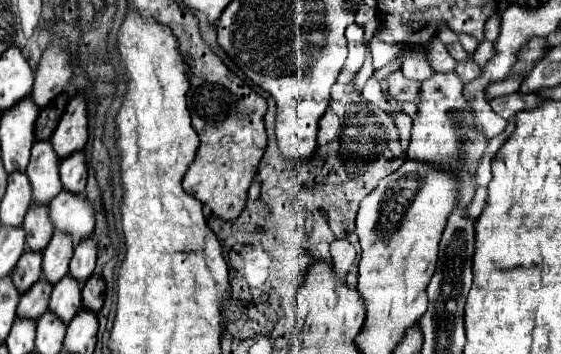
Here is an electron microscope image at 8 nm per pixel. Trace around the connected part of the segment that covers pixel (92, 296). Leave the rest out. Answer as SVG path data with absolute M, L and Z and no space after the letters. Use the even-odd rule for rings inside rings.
M95 274L83 286L83 308L99 312L103 300L105 300L105 280Z

